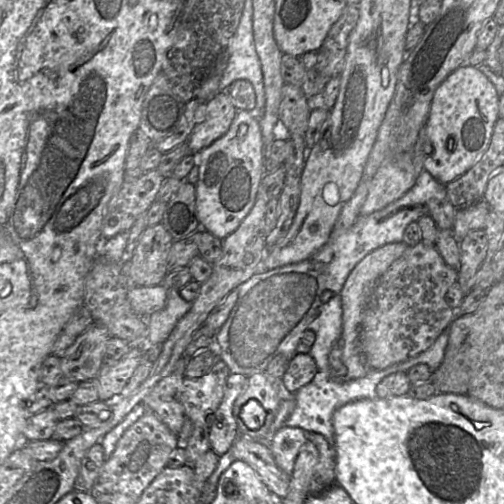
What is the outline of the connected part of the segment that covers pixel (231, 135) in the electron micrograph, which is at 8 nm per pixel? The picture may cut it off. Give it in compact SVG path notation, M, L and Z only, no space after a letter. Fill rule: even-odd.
M238 110L229 130L198 154L196 214L200 228L223 240L234 232L252 209L265 174L264 145L258 116Z

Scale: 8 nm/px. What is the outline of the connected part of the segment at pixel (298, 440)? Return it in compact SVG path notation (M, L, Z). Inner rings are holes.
M283 425L274 435L270 449L281 471L292 475L296 458L306 444L309 432Z

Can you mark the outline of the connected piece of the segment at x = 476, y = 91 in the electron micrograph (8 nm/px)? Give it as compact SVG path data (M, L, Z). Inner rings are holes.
M477 66L458 67L438 86L424 126L425 135L432 144L432 154L425 156L423 167L433 178L446 185L464 175L476 164L487 150L495 123L499 119L499 99L495 86Z

